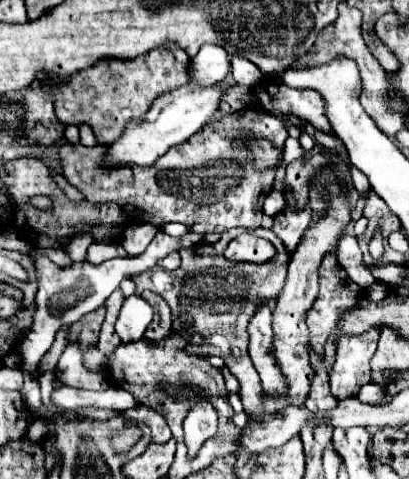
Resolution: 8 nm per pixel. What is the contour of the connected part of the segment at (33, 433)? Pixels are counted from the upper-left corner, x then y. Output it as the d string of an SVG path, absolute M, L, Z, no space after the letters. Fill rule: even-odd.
M39 418L39 420L35 420L35 422L31 422L31 424L29 424L29 430L27 430L27 438L29 438L31 442L41 442L41 440L45 438L45 434L47 434L45 418Z

